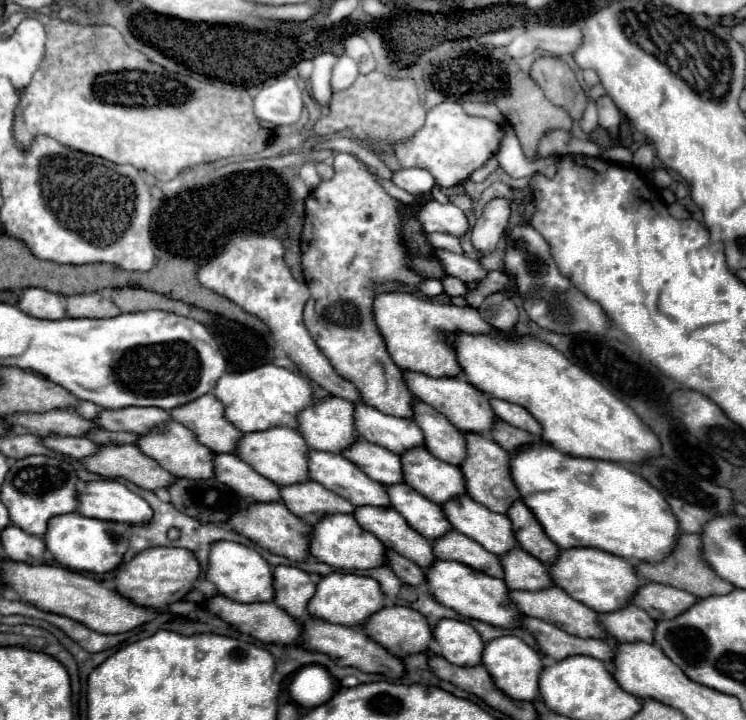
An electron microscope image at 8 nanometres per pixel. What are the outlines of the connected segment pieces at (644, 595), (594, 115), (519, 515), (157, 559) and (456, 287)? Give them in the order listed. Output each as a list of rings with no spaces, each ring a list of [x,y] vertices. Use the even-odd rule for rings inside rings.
[[[656,582],[644,584],[634,596],[634,604],[638,608],[644,608],[654,620],[672,620],[684,614],[696,602],[698,598],[692,596],[690,592],[664,586],[664,584],[656,584]]]
[[[588,102],[588,106],[586,106],[586,110],[584,110],[584,116],[582,116],[582,120],[580,120],[580,128],[586,132],[586,134],[590,134],[594,128],[598,126],[598,108],[596,108],[596,102]]]
[[[522,500],[512,504],[512,508],[508,512],[508,518],[512,518],[512,526],[514,526],[518,544],[526,552],[534,554],[544,564],[556,562],[556,558],[560,554],[560,548],[548,538],[548,534],[544,532],[544,528],[540,526],[536,516],[532,514],[532,510]]]
[[[148,548],[132,558],[128,564],[122,564],[118,576],[114,578],[116,590],[130,598],[134,604],[146,608],[162,608],[182,600],[196,584],[200,576],[200,562],[194,552],[186,548]]]
[[[446,276],[442,280],[442,284],[444,284],[444,290],[448,296],[466,296],[470,292],[468,284],[464,284],[462,280],[456,280],[454,276]]]

